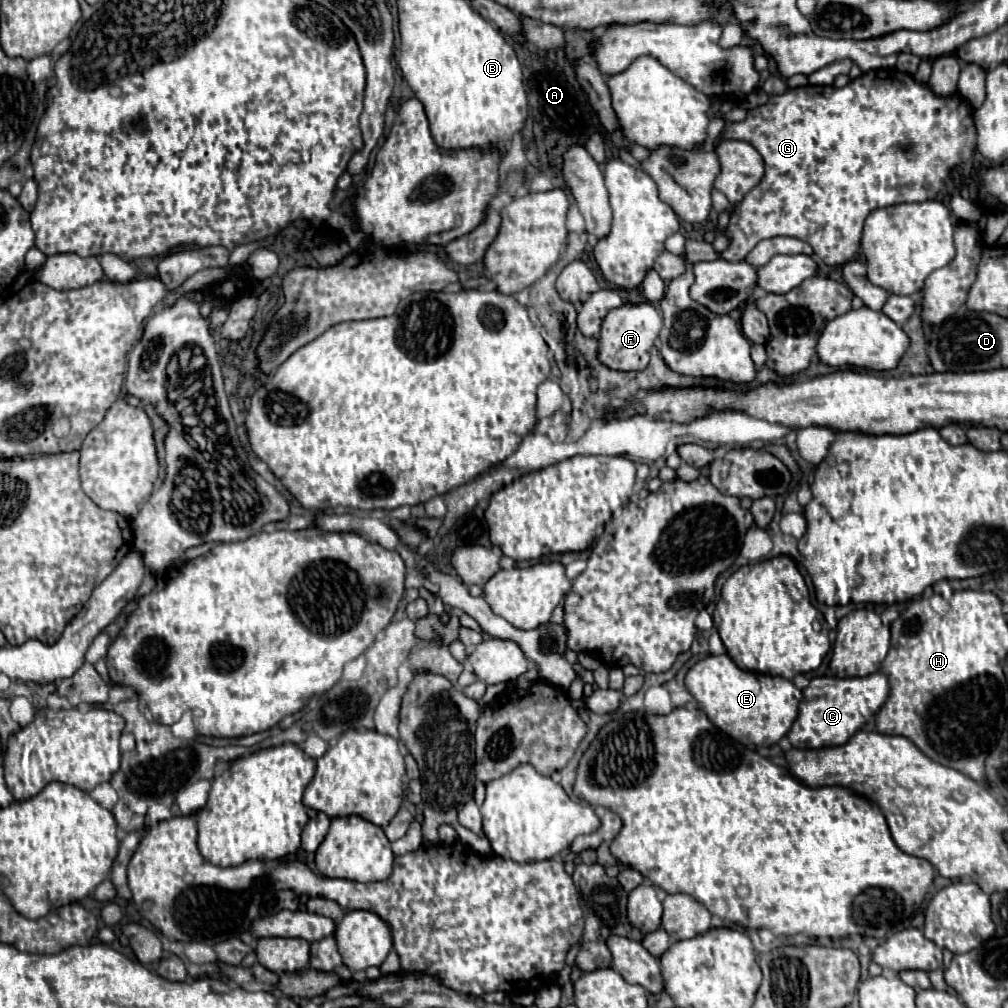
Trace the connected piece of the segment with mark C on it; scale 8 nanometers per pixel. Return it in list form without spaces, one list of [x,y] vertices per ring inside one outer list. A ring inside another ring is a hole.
[[[875,672],[865,678],[813,678],[807,690],[803,690],[803,700],[799,704],[799,716],[789,730],[789,740],[793,746],[841,746],[857,730],[861,730],[867,718],[861,714],[861,702],[867,702],[869,714],[877,714],[881,704],[889,696],[887,676]]]

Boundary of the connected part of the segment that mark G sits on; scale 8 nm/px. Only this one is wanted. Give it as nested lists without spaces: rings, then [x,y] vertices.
[[[871,70],[865,72],[863,76],[859,76],[857,80],[851,80],[847,86],[843,88],[835,88],[835,86],[801,86],[801,88],[791,88],[783,94],[773,94],[769,96],[769,102],[763,106],[757,106],[753,110],[747,112],[747,118],[743,122],[733,122],[733,124],[725,124],[723,130],[723,138],[735,138],[735,140],[745,140],[749,142],[759,154],[763,154],[765,160],[765,176],[763,176],[763,184],[759,182],[751,192],[747,192],[743,196],[743,200],[739,204],[733,206],[731,212],[731,222],[725,228],[725,236],[729,236],[729,246],[725,252],[721,252],[723,260],[729,262],[743,262],[747,252],[763,238],[773,238],[773,236],[793,236],[799,240],[805,240],[815,256],[819,256],[825,264],[829,266],[837,266],[837,264],[845,264],[851,260],[851,256],[859,250],[859,240],[861,240],[861,232],[863,232],[863,222],[867,218],[869,212],[873,212],[875,208],[885,208],[885,206],[893,206],[893,204],[903,204],[903,202],[925,202],[937,196],[937,192],[943,188],[943,182],[947,178],[947,170],[959,162],[965,162],[967,158],[971,158],[973,150],[975,150],[975,124],[973,124],[973,108],[969,106],[969,102],[965,102],[959,94],[953,94],[949,98],[939,98],[935,96],[925,84],[919,84],[913,80],[913,76],[903,74],[899,70]]]

